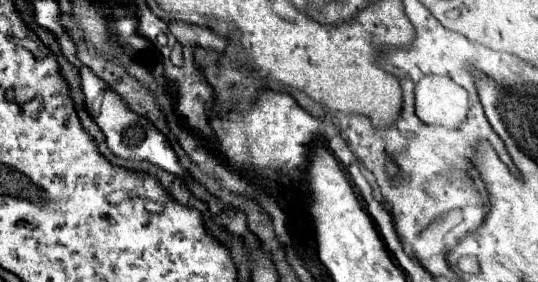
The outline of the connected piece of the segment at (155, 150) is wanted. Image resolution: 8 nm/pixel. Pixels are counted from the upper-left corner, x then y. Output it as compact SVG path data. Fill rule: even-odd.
M58 34L58 38L62 40L62 42L60 42L60 52L62 52L62 54L70 60L70 64L76 66L76 70L80 72L80 90L82 90L84 100L86 100L86 104L88 104L86 110L90 112L90 106L92 106L92 102L94 102L96 98L100 98L100 102L102 102L98 114L94 114L92 118L94 118L94 122L98 124L98 128L104 132L104 138L106 138L106 144L108 144L110 152L112 152L114 156L126 158L126 160L146 160L146 162L156 164L156 166L160 166L162 170L166 170L166 172L170 172L170 174L174 174L174 176L180 176L180 178L186 182L186 170L180 166L178 156L176 156L176 152L168 146L164 134L160 134L152 124L148 124L148 120L142 120L142 118L136 116L132 110L128 110L126 104L122 102L122 98L116 96L116 94L106 86L104 80L100 80L98 76L94 76L88 66L80 64L80 60L74 56L76 48L74 48L72 40L68 38L68 34L64 34L64 36Z

